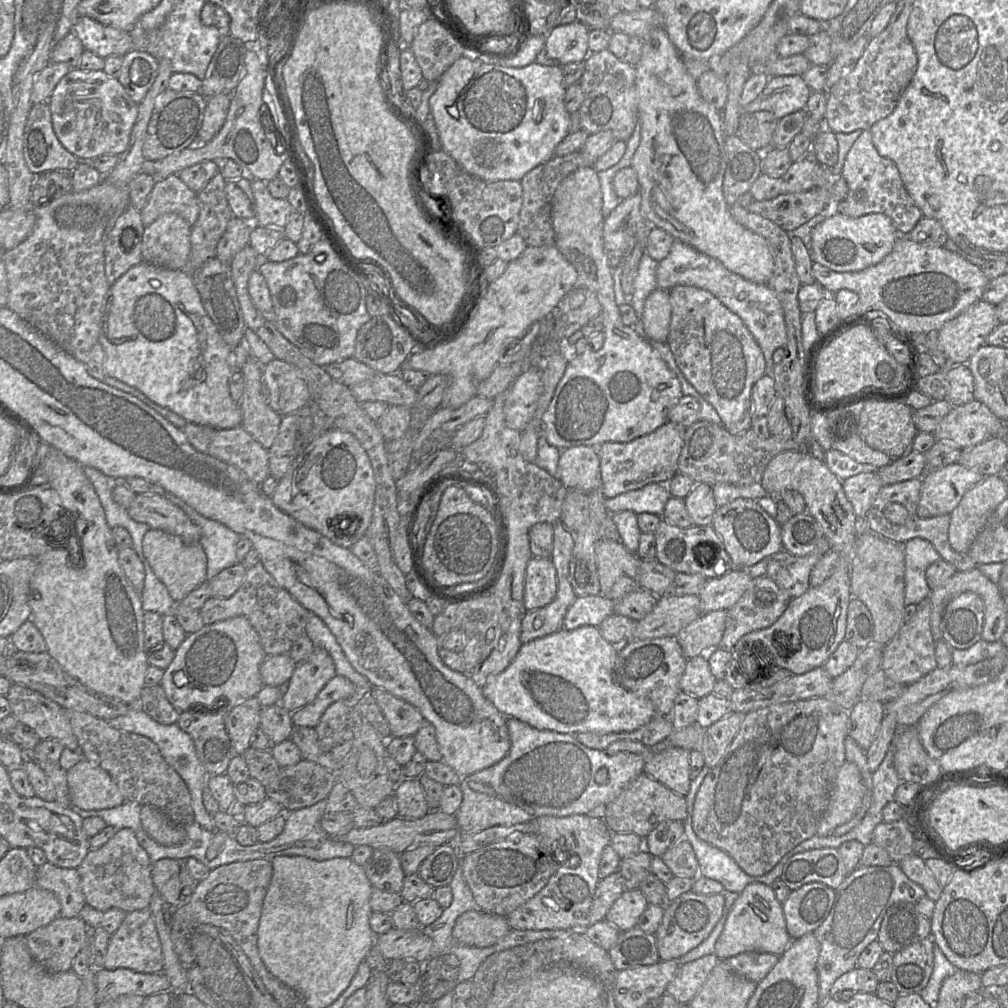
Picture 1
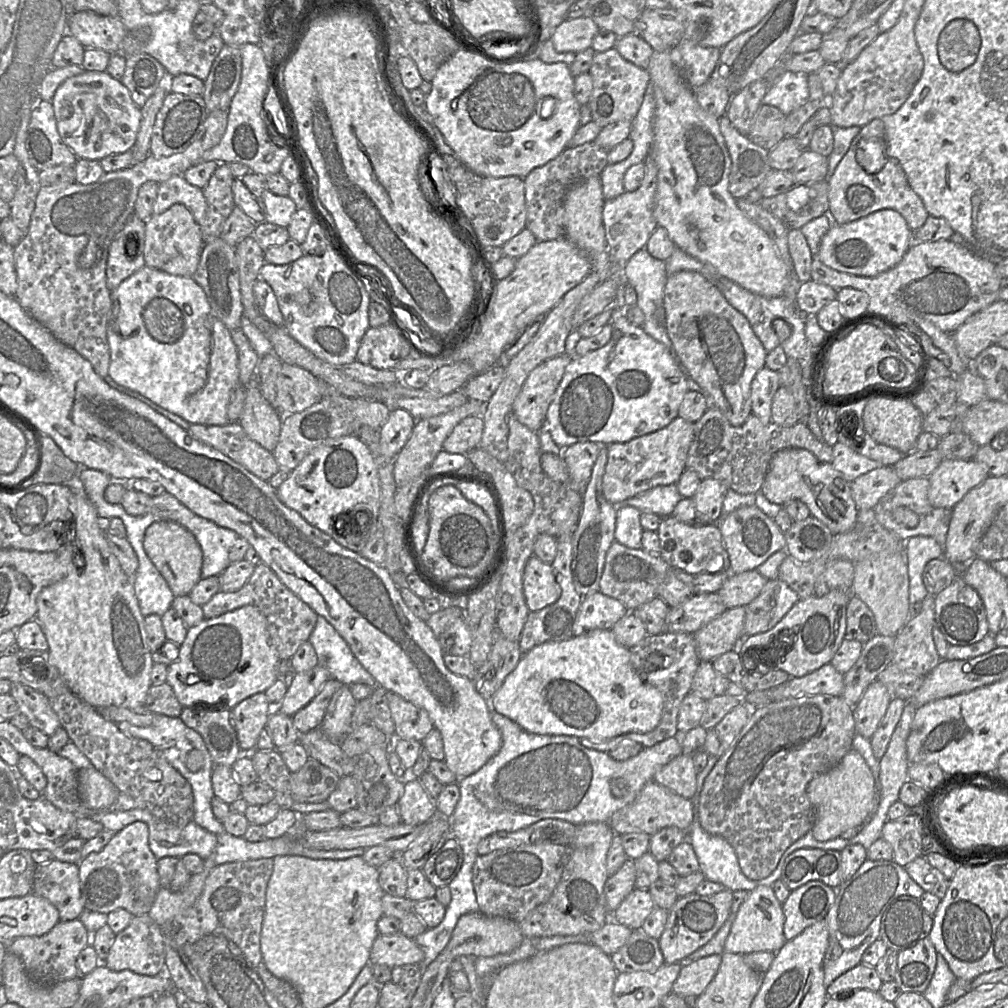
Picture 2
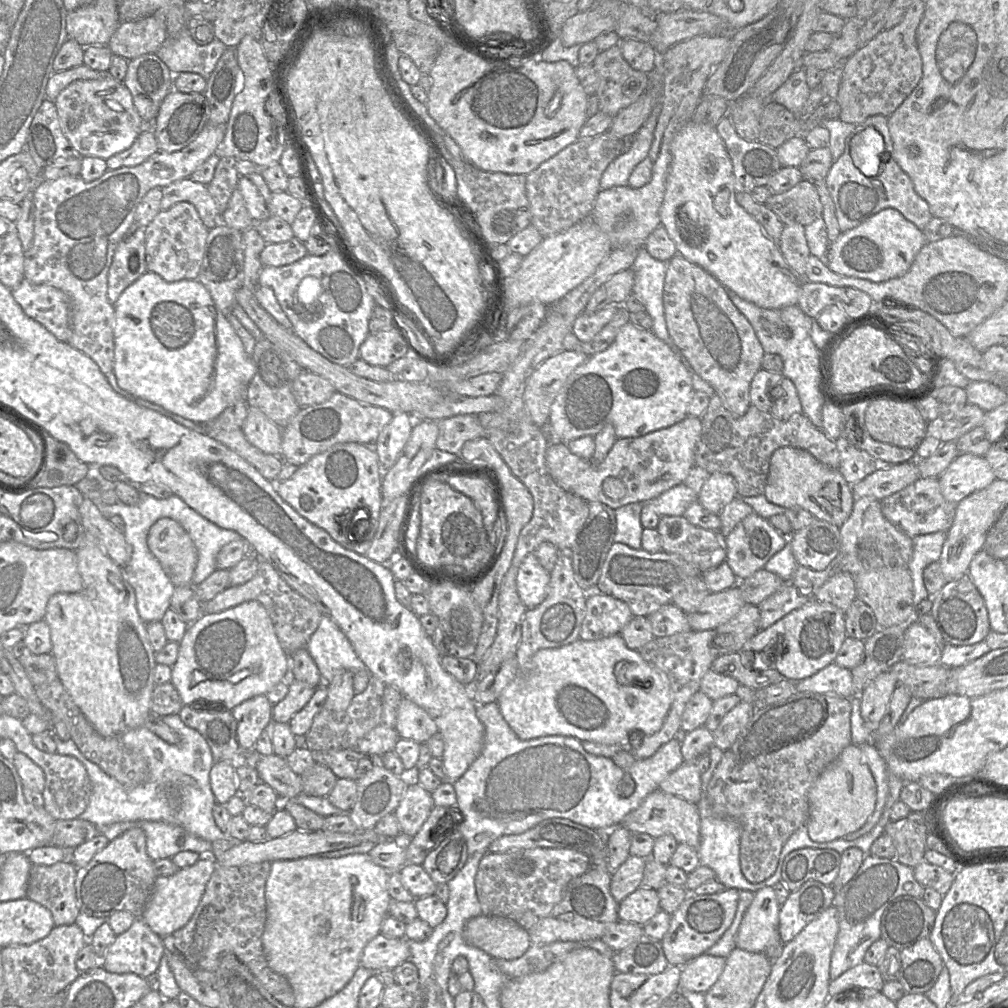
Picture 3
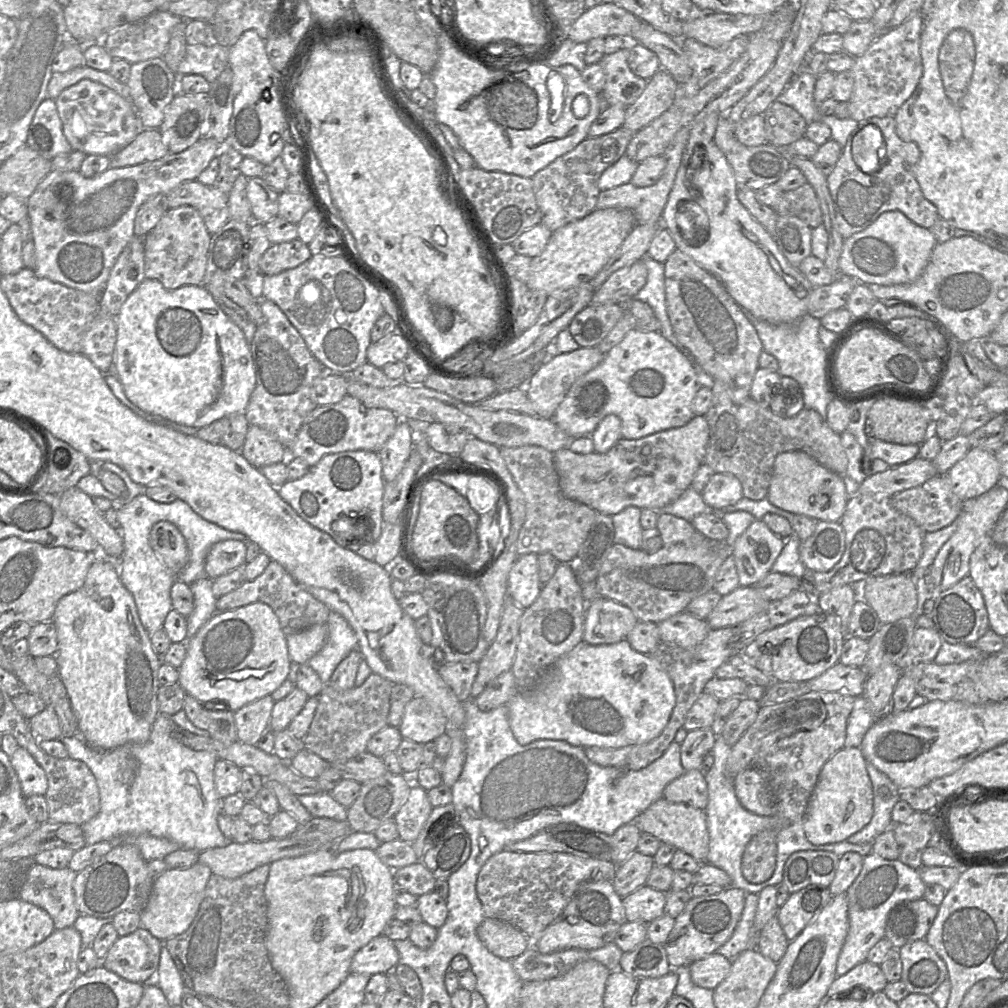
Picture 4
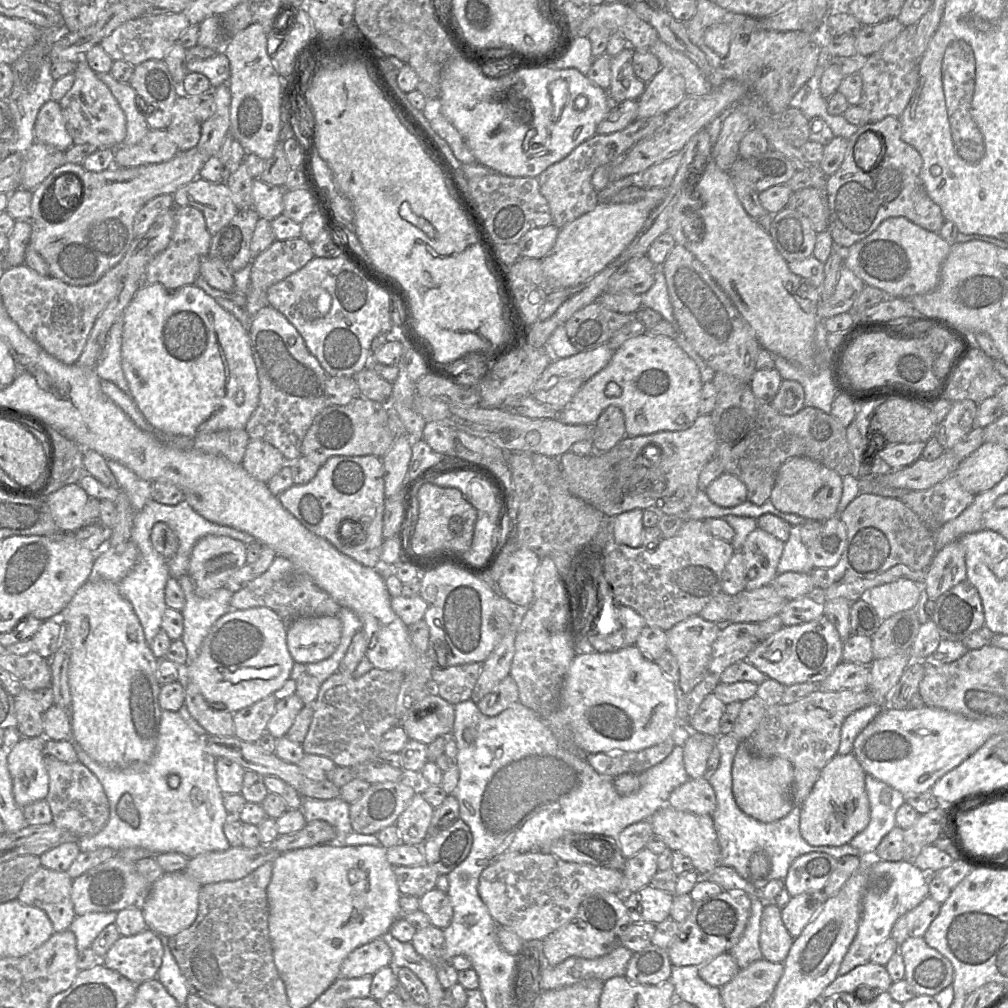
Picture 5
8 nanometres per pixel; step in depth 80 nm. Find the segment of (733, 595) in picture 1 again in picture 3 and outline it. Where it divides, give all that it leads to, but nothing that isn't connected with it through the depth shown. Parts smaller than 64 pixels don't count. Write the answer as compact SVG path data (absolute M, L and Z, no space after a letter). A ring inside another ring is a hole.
M761 569L756 571L752 576L740 580L737 583L737 586L741 592L742 598L745 601L745 603L751 603L753 605L760 604L764 599L778 591L784 583L790 583L790 582L784 582L779 576L775 575L772 572L769 572L765 569Z

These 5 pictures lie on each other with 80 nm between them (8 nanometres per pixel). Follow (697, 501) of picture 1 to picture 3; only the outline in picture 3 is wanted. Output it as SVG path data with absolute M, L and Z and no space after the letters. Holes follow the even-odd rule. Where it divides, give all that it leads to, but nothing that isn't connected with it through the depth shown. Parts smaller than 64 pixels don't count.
M712 473L703 484L697 501L709 512L719 514L738 497L734 478L726 473Z

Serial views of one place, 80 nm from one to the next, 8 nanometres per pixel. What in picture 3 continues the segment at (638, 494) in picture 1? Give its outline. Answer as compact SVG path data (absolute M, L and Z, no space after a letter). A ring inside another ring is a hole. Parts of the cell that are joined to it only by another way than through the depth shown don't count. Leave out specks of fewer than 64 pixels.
M682 483L643 503L642 508L647 506L660 517L683 516L688 506L697 499L698 494Z

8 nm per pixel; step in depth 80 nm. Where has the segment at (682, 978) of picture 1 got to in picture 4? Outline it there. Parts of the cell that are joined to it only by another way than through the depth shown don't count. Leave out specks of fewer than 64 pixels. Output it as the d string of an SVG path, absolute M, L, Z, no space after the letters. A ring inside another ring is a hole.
M717 952L689 965L692 982L702 988L714 990L729 974L731 961Z

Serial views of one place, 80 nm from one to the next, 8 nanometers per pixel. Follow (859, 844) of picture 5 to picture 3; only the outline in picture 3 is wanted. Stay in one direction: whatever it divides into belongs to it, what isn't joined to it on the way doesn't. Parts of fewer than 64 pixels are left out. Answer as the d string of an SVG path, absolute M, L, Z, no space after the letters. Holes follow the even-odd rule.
M872 746L872 752L870 752L871 756L867 757L867 760L870 764L868 765L873 778L876 783L876 803L875 809L872 815L868 818L866 823L857 831L849 833L843 837L846 841L853 841L858 839L859 837L870 832L878 823L881 815L884 811L885 804L889 794L889 786L888 786L888 768L882 757L879 755L875 746Z

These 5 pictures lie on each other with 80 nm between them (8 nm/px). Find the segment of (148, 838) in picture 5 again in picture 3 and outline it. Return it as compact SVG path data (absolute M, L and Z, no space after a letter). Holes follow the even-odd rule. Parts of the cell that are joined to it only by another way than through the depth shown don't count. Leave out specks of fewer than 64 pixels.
M139 727L139 731L127 730L120 738L128 748L137 749L149 765L148 780L131 789L122 786L97 764L87 759L72 739L63 741L55 736L56 753L77 758L85 766L91 781L92 790L89 803L86 810L79 816L81 819L94 824L99 833L106 826L117 822L150 820L179 825L189 833L209 842L227 836L216 825L212 813L217 802L210 786L210 770L215 763L211 750L206 753L176 751L174 746L158 739L160 738L158 735L145 727ZM174 754L180 754L181 757L174 756ZM172 787L177 787L181 794L181 805L178 809L173 809L168 802L167 790Z

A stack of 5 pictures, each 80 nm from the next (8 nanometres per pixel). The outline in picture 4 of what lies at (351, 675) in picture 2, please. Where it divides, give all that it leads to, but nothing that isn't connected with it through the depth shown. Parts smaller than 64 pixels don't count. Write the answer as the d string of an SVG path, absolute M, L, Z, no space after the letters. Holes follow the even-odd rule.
M330 612L326 622L328 637L323 648L307 661L318 674L323 684L327 684L338 664L348 654L358 648L355 632L348 622L337 612Z

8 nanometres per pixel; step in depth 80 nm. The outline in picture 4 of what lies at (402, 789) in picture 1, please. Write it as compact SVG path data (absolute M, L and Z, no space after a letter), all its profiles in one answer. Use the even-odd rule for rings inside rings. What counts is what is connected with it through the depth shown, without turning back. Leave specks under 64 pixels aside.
M413 783L407 801L394 816L399 832L398 839L407 843L415 841L432 809L433 806L427 797L427 791Z

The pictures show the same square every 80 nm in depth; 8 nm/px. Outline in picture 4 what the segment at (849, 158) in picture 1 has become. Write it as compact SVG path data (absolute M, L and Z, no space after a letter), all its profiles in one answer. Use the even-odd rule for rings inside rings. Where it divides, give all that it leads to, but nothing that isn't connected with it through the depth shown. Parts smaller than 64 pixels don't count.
M872 117L859 122L848 136L834 170L827 176L827 185L835 211L835 227L843 239L863 231L887 211L898 210L915 224L928 229L940 219L936 206L924 197L919 183L910 170L919 159L918 146L912 142L902 141L897 135L894 117ZM867 125L874 125L880 129L886 149L886 162L873 174L862 172L852 158L853 138Z

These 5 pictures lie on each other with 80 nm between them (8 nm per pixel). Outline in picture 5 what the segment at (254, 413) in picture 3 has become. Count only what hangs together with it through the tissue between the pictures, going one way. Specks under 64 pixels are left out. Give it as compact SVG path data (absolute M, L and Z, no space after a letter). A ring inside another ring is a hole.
M250 439L241 465L252 477L267 484L284 467L284 457L269 443Z

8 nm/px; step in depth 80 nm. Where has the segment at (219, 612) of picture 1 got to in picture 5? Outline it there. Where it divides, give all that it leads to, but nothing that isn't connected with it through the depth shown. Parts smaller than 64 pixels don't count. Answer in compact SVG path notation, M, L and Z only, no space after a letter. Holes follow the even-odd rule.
M278 555L265 573L255 576L243 589L233 593L230 606L231 610L270 608L286 626L302 617L336 616L342 608L327 592L315 584L306 571L297 567L288 558Z

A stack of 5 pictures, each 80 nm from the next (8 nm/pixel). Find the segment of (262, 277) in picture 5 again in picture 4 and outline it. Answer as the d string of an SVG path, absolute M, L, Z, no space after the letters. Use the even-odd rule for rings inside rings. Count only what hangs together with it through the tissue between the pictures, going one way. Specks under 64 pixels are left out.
M296 238L272 244L260 258L259 269L264 275L276 275L301 265L311 256L308 245Z

